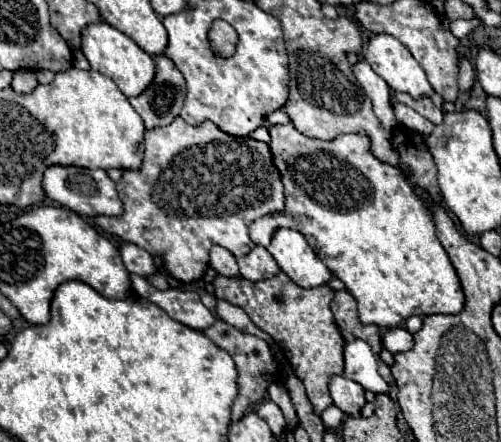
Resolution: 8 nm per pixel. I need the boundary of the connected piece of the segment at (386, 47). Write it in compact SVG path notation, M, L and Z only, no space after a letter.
M390 34L372 36L364 60L394 92L406 92L412 98L434 94L422 66L410 50Z

